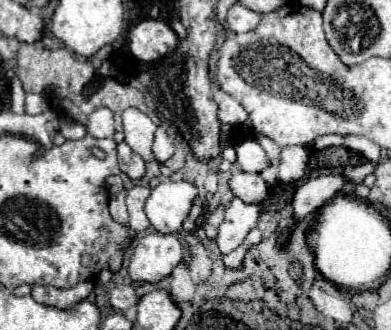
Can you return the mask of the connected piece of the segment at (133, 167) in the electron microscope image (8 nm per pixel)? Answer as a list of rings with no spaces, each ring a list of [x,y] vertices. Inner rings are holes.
[[[125,142],[117,144],[117,160],[123,174],[127,174],[131,180],[141,180],[145,174],[145,160],[135,154]]]

